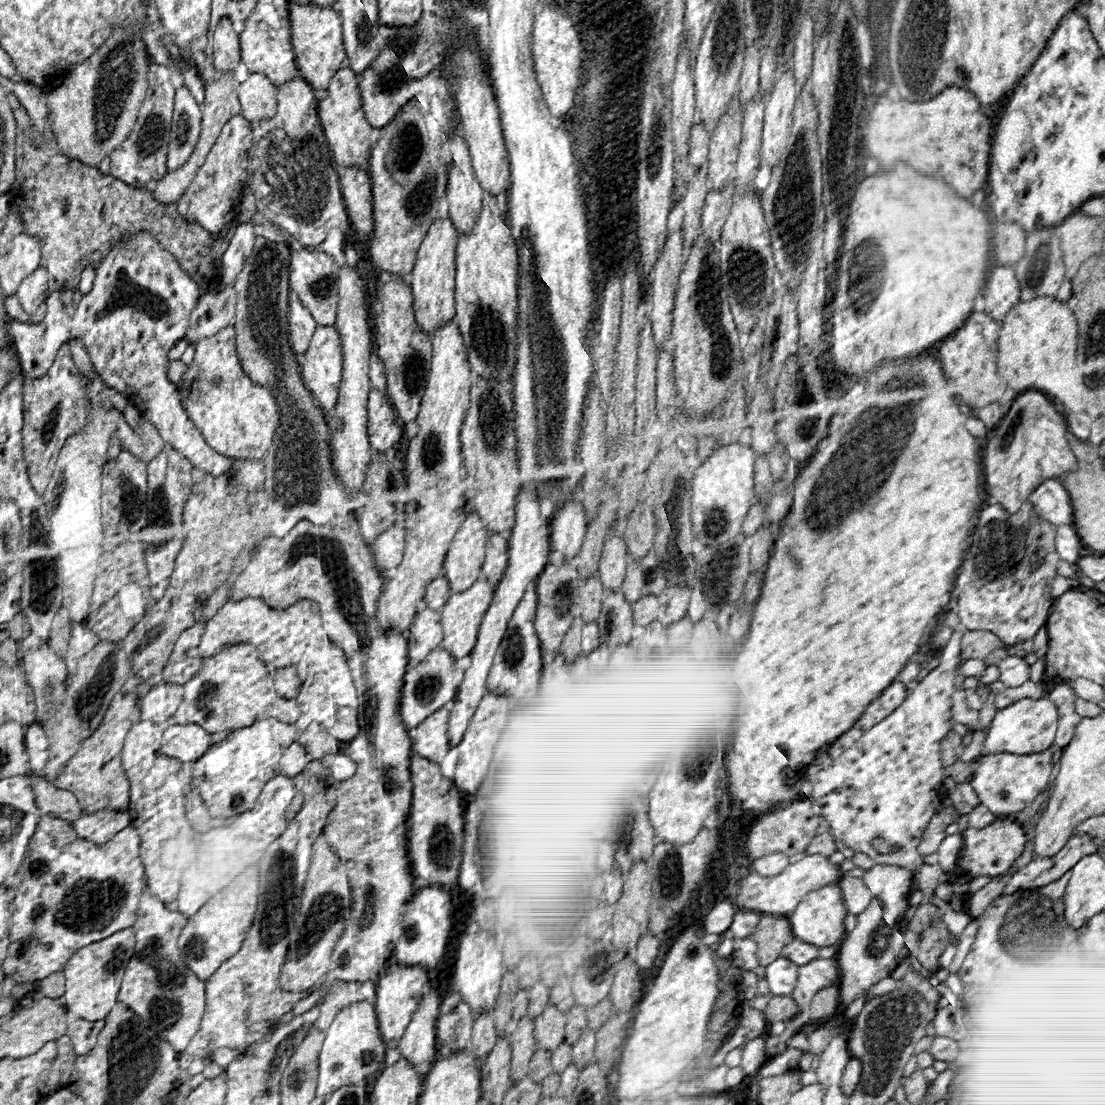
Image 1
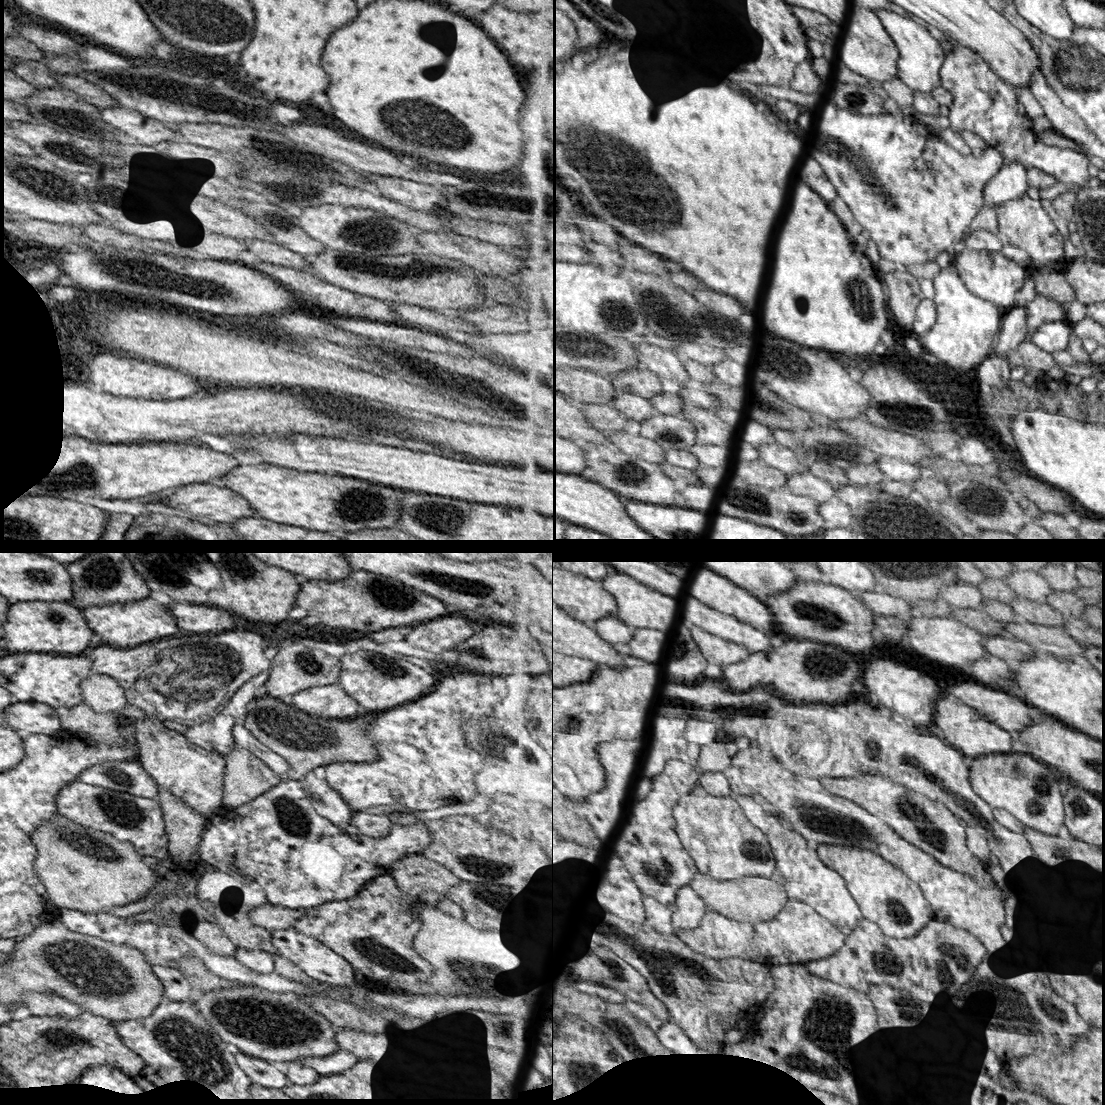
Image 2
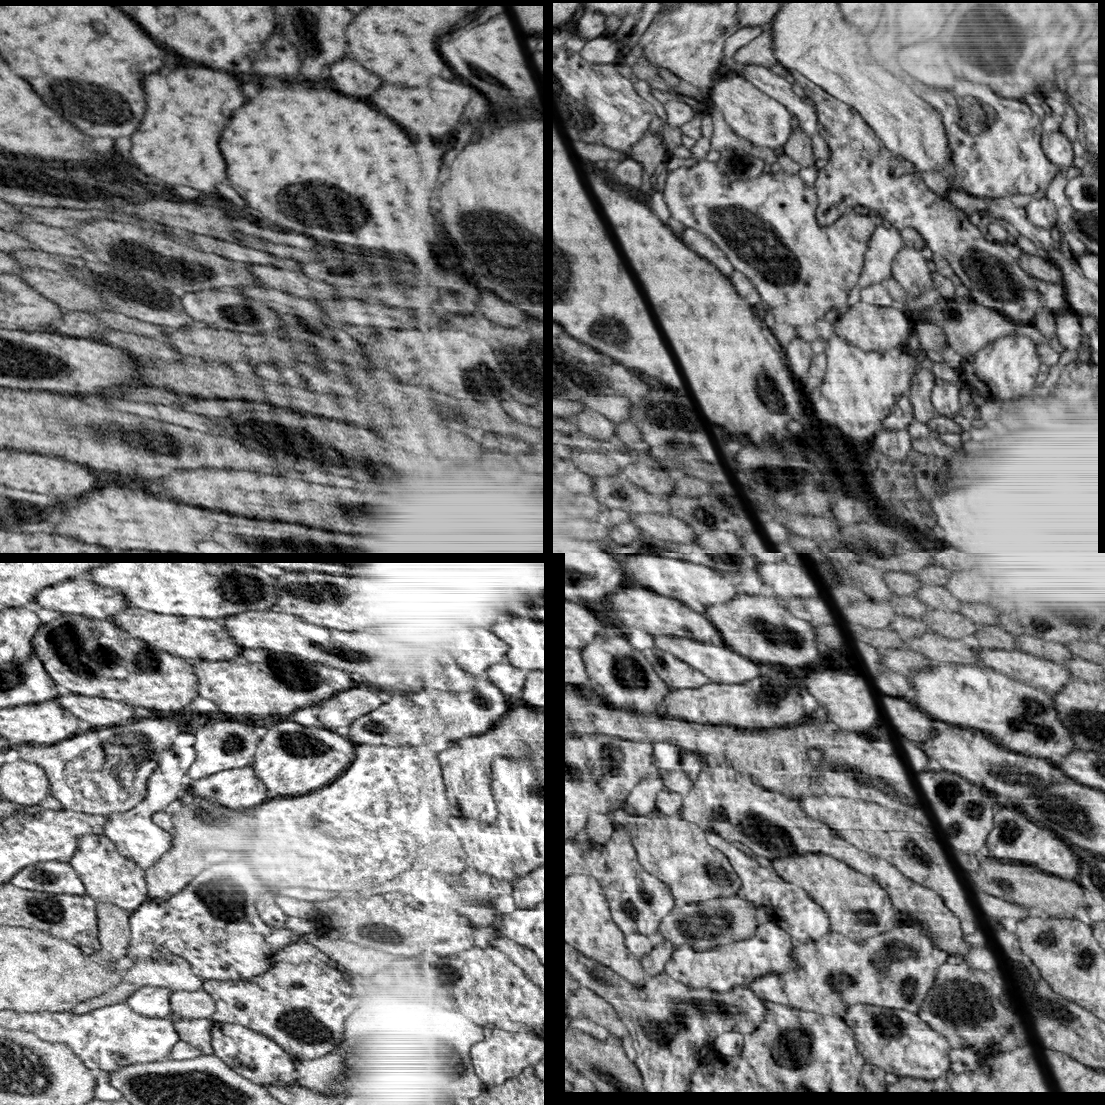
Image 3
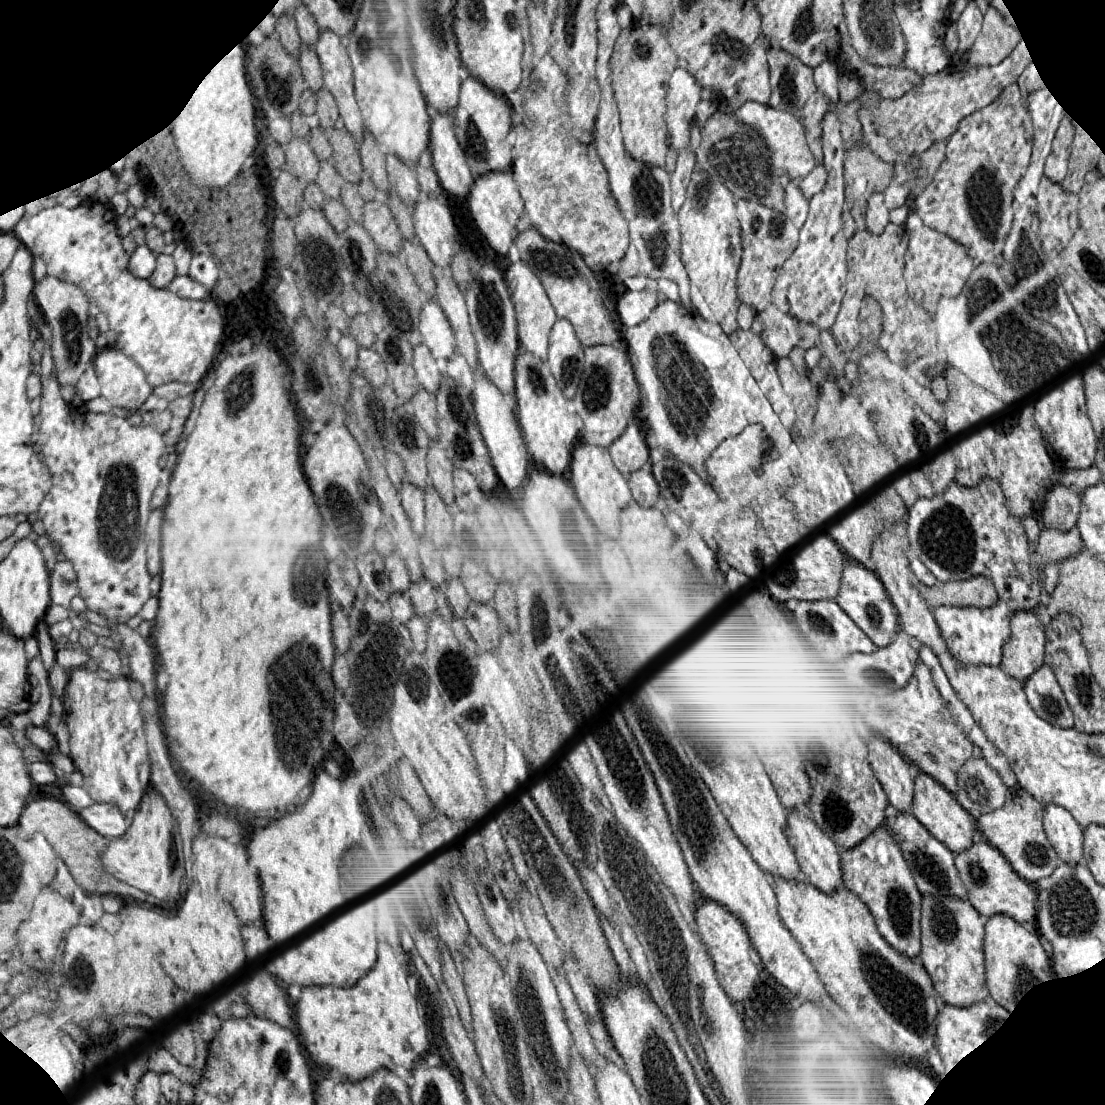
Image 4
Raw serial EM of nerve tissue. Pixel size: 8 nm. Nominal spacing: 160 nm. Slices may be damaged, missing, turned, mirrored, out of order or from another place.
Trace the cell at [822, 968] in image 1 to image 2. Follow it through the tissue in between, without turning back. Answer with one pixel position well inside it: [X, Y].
[1044, 310]

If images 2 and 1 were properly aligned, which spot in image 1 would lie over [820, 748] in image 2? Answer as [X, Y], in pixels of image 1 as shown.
[351, 840]

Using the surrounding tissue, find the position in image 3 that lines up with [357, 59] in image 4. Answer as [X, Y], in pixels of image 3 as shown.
[999, 687]

